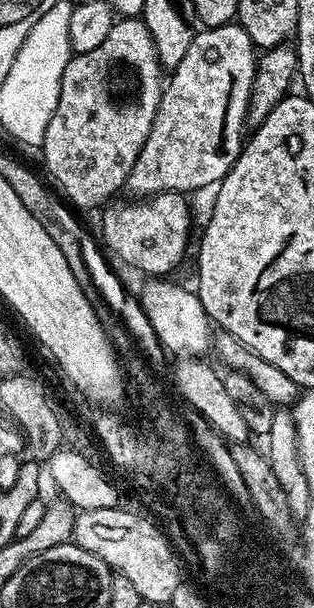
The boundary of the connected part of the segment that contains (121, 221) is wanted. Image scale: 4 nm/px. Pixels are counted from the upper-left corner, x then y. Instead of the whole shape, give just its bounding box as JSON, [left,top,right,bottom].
[101,192,193,276]

